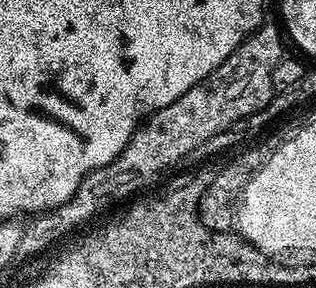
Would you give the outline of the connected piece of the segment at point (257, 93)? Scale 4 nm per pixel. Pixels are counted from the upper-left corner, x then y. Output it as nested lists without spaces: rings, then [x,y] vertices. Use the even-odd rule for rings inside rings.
[[[271,21],[261,23],[253,35],[247,36],[240,47],[234,49],[234,53],[230,53],[230,57],[226,57],[226,61],[222,61],[222,65],[218,65],[214,73],[210,73],[208,79],[194,85],[194,89],[182,93],[182,97],[178,97],[174,105],[166,105],[166,109],[149,115],[136,128],[126,149],[122,149],[122,153],[113,163],[91,171],[62,205],[49,207],[47,211],[29,218],[32,220],[23,224],[20,233],[19,254],[42,254],[47,247],[54,246],[63,235],[70,234],[87,219],[100,214],[103,216],[103,211],[107,207],[115,208],[119,199],[127,200],[135,196],[142,185],[148,187],[148,180],[152,179],[160,168],[177,159],[177,156],[183,155],[188,148],[200,143],[205,136],[224,127],[225,123],[231,123],[232,119],[239,118],[239,115],[248,114],[248,111],[260,107],[268,99],[268,75],[271,75],[272,65],[277,64],[286,55],[281,28],[277,24],[276,27]]]

